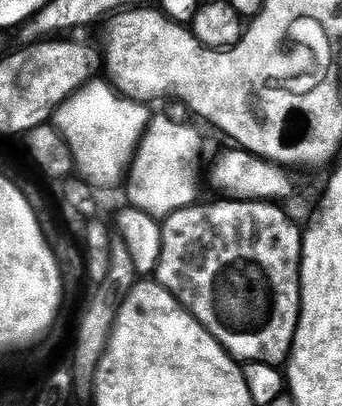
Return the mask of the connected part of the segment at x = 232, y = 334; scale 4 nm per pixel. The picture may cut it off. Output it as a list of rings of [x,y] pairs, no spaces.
[[[220,199],[214,205],[188,205],[170,213],[164,218],[161,226],[163,235],[163,251],[159,255],[159,263],[155,280],[167,291],[171,291],[173,298],[191,314],[196,321],[209,332],[218,343],[229,353],[229,356],[241,363],[262,361],[268,365],[284,366],[293,351],[293,340],[297,334],[297,324],[301,318],[301,239],[302,230],[284,213],[282,206],[267,201],[235,201],[232,199]]]

